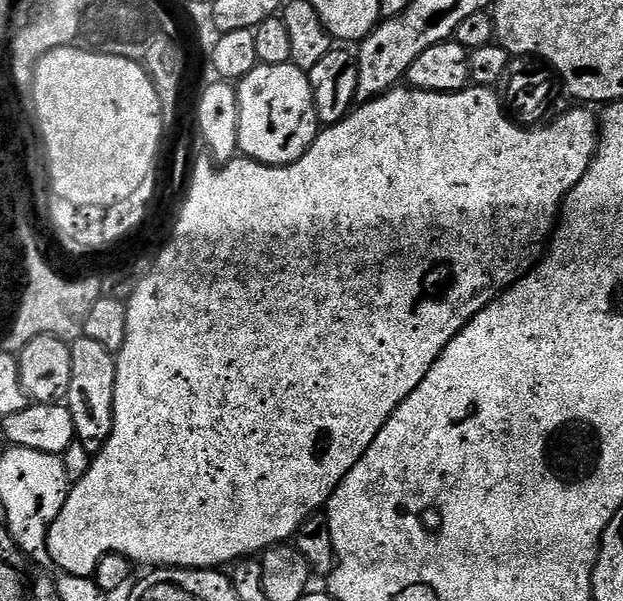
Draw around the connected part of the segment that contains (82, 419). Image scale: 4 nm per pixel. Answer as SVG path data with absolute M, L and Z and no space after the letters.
M78 338L69 345L70 387L64 400L72 414L74 435L91 450L97 450L110 436L114 417L114 366L115 357L100 342Z

